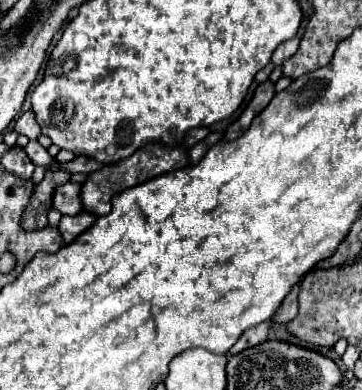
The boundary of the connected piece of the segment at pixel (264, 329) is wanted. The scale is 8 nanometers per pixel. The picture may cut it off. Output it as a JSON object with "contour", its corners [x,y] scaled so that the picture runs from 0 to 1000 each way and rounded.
{"contour":[[[738,821],[738,826],[715,831],[715,836],[699,836],[688,846],[677,846],[671,862],[655,872],[655,882],[633,897],[633,908],[649,913],[649,908],[660,908],[660,903],[671,903],[682,892],[699,892],[710,882],[727,882],[738,872],[738,856],[743,856],[743,831],[749,831],[749,821]]]}

